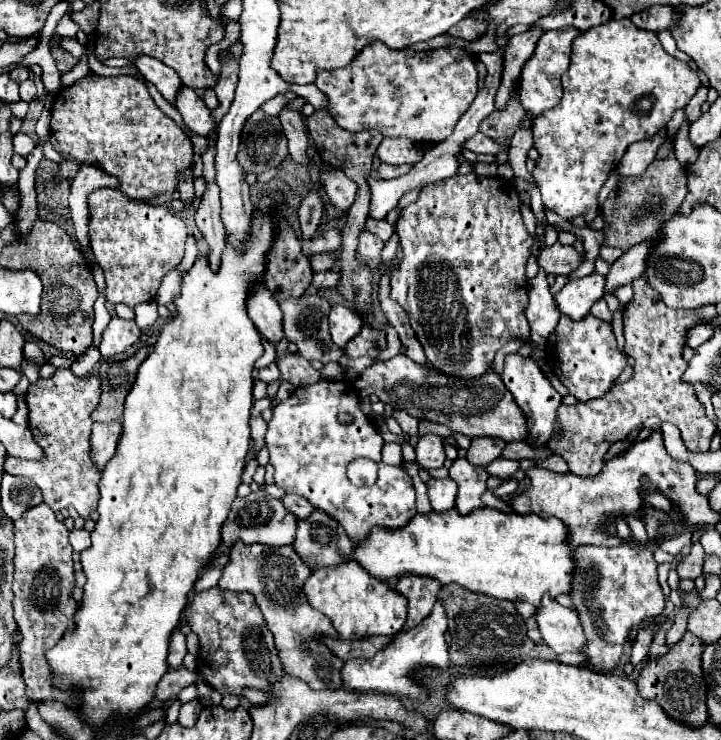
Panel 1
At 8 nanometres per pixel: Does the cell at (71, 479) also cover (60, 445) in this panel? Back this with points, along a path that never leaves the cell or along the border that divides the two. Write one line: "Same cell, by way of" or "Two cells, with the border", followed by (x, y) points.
Same cell, by way of (66, 463)

